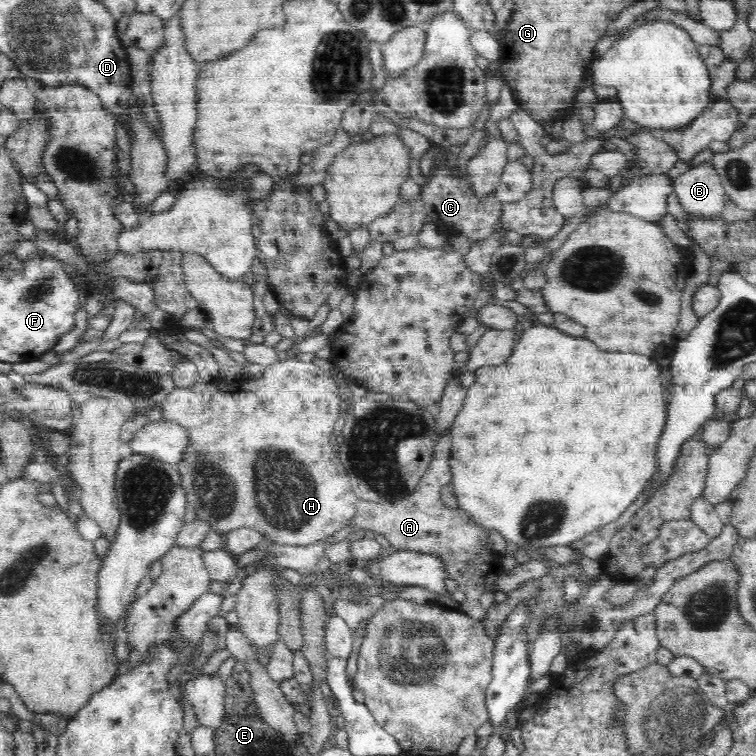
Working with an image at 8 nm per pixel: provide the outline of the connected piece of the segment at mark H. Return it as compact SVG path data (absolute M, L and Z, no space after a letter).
M289 350L287 355L288 358L286 358L286 360L277 361L275 364L266 367L266 371L268 372L268 386L266 386L266 388L268 388L268 394L262 394L262 390L260 390L260 396L258 396L258 394L254 392L254 388L252 388L252 390L242 390L238 384L224 384L224 382L213 381L210 383L197 383L190 388L180 388L178 386L166 399L156 405L159 405L160 411L162 411L162 421L176 423L180 425L180 427L184 427L184 429L186 429L186 433L188 433L188 444L183 454L184 458L182 458L182 460L180 460L180 464L178 464L178 474L180 474L180 478L182 479L182 487L184 487L184 490L186 490L188 509L195 512L195 518L197 520L204 520L208 524L211 524L212 531L224 534L235 528L253 528L254 530L257 530L262 536L268 538L268 540L272 540L272 542L275 542L276 544L306 546L307 544L314 544L315 542L325 541L326 539L329 539L334 534L334 532L344 528L350 522L350 520L354 518L354 515L356 514L356 505L359 499L354 495L352 486L350 485L350 480L348 476L346 476L346 472L344 472L344 468L342 468L340 460L338 460L336 447L330 443L330 440L334 439L333 431L335 422L337 421L342 411L345 410L345 408L341 405L342 402L340 402L339 386L336 385L336 382L333 380L329 373L325 373L322 369L316 366L314 362L303 363L301 362L299 356L293 355L293 353Z

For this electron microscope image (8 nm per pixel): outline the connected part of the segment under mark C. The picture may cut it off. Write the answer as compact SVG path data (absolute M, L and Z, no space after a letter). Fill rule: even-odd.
M444 166L434 167L428 177L427 185L420 188L418 200L414 200L414 202L398 200L386 216L380 216L374 222L370 222L367 229L371 240L397 245L403 240L403 237L409 234L418 235L424 223L432 223L436 225L440 234L459 238L464 236L474 243L484 240L494 231L500 235L502 242L511 241L513 239L512 233L499 226L503 202L494 196L494 192L490 196L486 196L486 200L480 200L473 193L469 177L466 178L466 181L460 177L454 177L450 173L450 169Z

